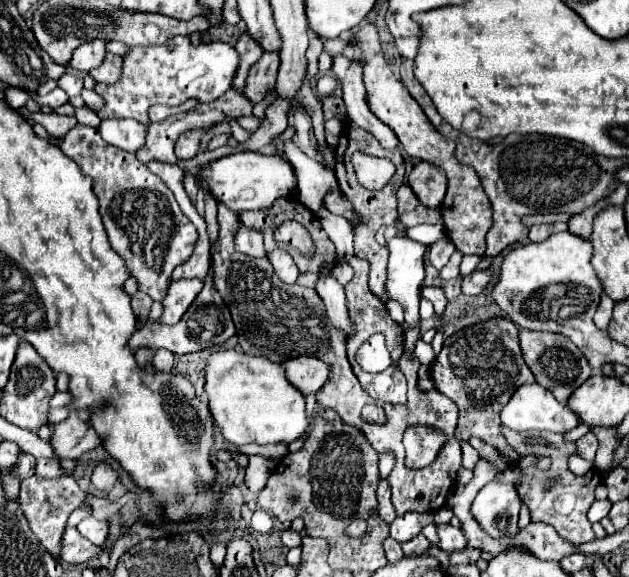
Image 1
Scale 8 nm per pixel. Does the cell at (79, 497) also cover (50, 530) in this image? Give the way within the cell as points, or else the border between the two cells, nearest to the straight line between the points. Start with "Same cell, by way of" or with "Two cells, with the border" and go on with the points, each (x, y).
Same cell, by way of (62, 514)

